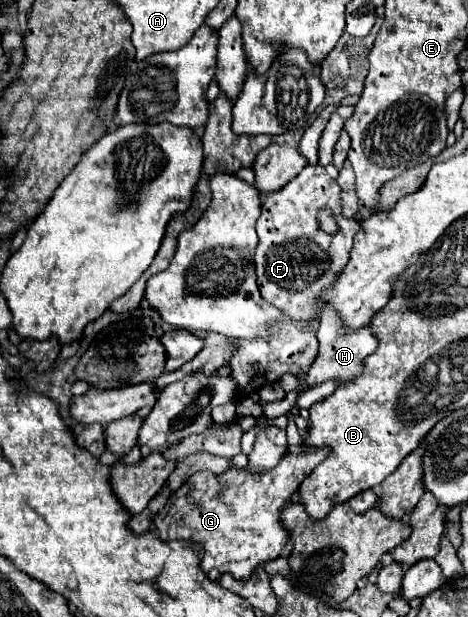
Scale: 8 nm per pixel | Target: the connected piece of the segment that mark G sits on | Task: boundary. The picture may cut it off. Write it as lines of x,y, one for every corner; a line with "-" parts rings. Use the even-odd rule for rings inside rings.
301,448
301,452
289,452
273,470
265,474
251,474
249,470
227,470
225,474
219,474
219,476
205,474
205,472
195,474
179,490
171,494
167,504
155,516
153,524
159,532
159,538
163,542
167,540
201,542
203,544
201,570
205,574
215,568
221,574
229,572
235,578
249,578
259,564
279,558
281,552
285,550
285,544
289,542
289,534
279,520
281,508
285,506
287,498
295,494
299,484
313,472
313,468
323,462
327,454
329,454
329,448

